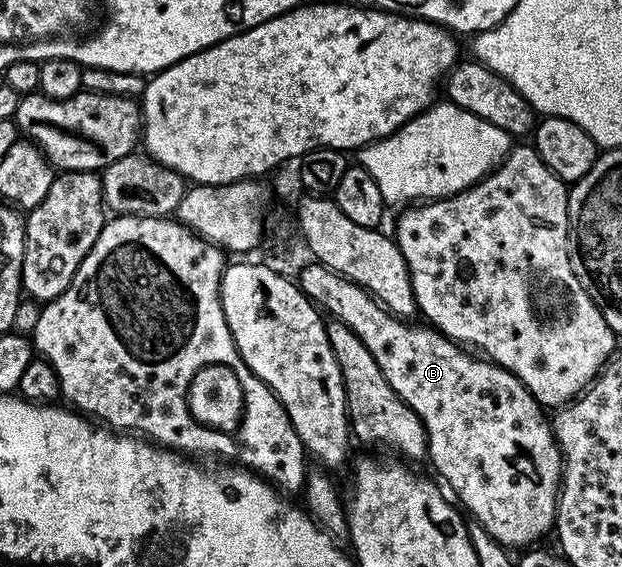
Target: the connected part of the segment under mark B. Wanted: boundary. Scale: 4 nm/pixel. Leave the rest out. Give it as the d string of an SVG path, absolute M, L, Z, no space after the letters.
M308 262L297 272L297 283L304 295L314 301L328 317L345 322L345 326L349 326L349 330L353 330L353 334L357 334L357 338L361 338L361 342L365 342L365 346L369 346L369 354L373 354L373 358L377 358L377 366L381 366L381 374L385 378L389 378L389 386L393 386L393 390L397 390L397 394L401 394L403 401L421 418L421 422L427 431L429 460L435 463L436 470L443 475L444 481L442 480L442 483L448 489L451 487L459 495L460 501L458 500L458 503L468 513L471 511L475 515L474 519L482 524L483 529L496 542L502 544L504 548L508 550L514 550L514 548L527 550L538 545L535 543L546 532L550 533L555 527L555 511L559 508L559 489L563 479L563 454L559 450L558 442L555 441L555 430L552 421L548 417L547 420L543 417L545 415L544 409L533 398L531 391L513 373L502 368L500 364L494 364L492 360L488 360L482 355L472 354L466 347L456 344L455 341L450 340L448 336L443 335L434 327L424 326L422 323L419 323L419 325L411 324L415 322L404 322L400 317L387 311L364 288L357 286L352 280L347 280L344 276L338 276L332 268L327 268L318 262Z

